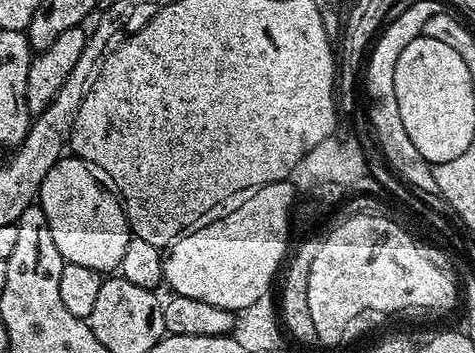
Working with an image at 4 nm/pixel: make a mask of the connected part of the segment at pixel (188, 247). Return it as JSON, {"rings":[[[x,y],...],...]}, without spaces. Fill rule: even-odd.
{"rings":[[[289,178],[269,183],[258,188],[240,209],[178,236],[165,248],[162,257],[165,286],[170,286],[175,295],[220,305],[220,309],[235,313],[245,312],[254,301],[267,295],[273,283],[275,286],[276,276],[287,258],[286,238],[290,235],[292,208],[296,203],[294,195],[296,188]]]}

